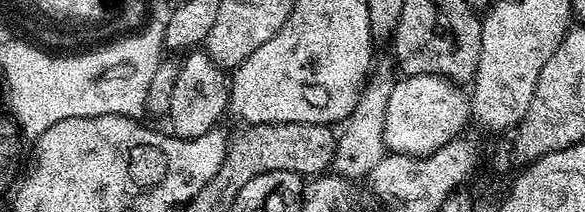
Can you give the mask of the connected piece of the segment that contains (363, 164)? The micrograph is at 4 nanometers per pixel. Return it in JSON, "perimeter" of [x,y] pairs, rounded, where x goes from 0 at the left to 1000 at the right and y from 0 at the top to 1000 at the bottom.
{"perimeter":[[[667,288],[662,292],[639,307],[617,420],[607,519],[600,528],[578,618],[573,745],[566,778],[568,807],[578,830],[598,849],[612,849],[610,840],[617,835],[622,844],[636,825],[641,783],[662,726],[655,594],[660,585],[663,467],[679,382],[674,307]]]}

